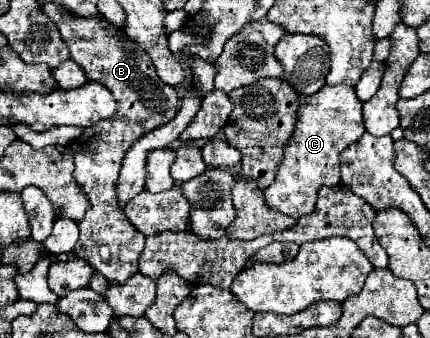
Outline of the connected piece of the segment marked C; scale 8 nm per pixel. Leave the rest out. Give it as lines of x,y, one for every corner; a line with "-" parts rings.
325,85
319,93
301,97
295,133
287,143
283,165
279,167
275,181
263,191
267,207
285,213
291,219
299,219
315,209
317,191
323,185
333,187
341,183
339,153
365,133
361,107
363,103
349,85

